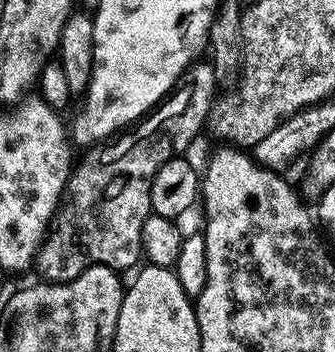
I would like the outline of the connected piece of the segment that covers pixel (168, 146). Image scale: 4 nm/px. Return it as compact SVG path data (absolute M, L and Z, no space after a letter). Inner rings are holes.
M203 59L196 60L194 65L184 68L183 75L178 78L177 88L174 90L176 93L172 92L166 98L167 102L164 100L162 104L142 118L134 128L127 131L132 131L132 133L124 132L118 139L107 143L109 145L104 144L102 147L92 148L95 150L85 154L83 162L80 165L78 162L72 168L71 177L63 189L63 200L60 201L59 208L55 210L55 215L51 218L43 245L37 251L33 262L34 272L39 272L44 282L60 285L66 281L72 281L77 279L77 275L81 275L94 265L108 265L110 269L124 271L123 269L131 268L134 270L140 264L144 256L143 228L147 217L152 214L151 188L154 177L165 163L186 154L186 149L194 143L195 136L202 131L203 124L206 123L207 116L211 113L211 100L215 97L215 89L217 90L217 82L214 65Z

